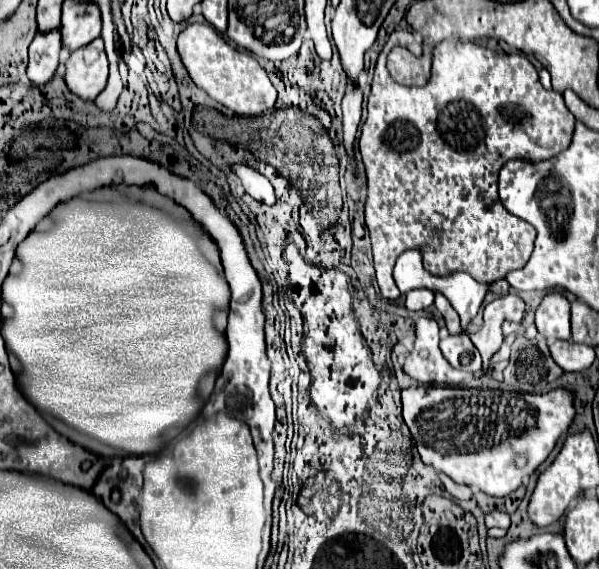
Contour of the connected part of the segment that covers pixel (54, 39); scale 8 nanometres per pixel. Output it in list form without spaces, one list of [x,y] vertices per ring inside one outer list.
[[[60,27],[52,33],[36,33],[30,43],[30,63],[28,63],[28,79],[34,85],[48,83],[58,67],[60,57]]]

